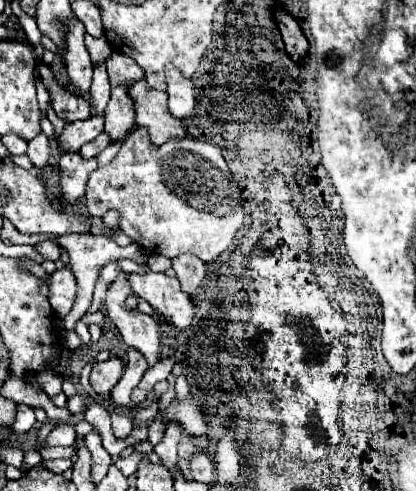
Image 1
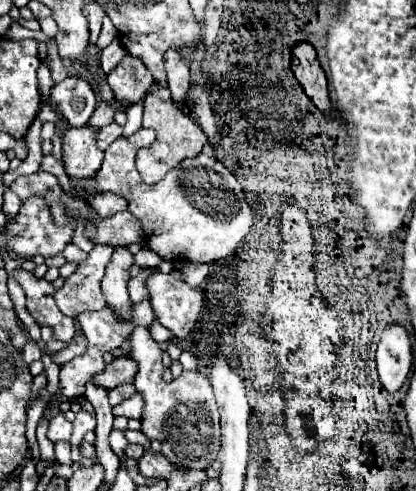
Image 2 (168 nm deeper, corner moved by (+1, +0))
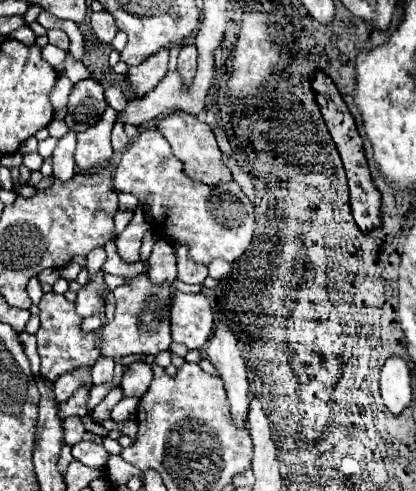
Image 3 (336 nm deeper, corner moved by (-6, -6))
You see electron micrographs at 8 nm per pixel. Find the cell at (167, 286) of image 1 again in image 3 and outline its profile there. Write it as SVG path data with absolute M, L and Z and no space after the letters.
M174 290L172 296L172 340L186 344L190 350L200 350L212 334L212 308L206 296L184 294Z

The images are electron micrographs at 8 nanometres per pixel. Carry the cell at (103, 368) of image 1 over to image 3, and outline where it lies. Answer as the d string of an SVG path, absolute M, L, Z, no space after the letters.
M134 362L126 368L120 388L124 390L124 396L136 396L140 398L152 382L152 366L146 362Z

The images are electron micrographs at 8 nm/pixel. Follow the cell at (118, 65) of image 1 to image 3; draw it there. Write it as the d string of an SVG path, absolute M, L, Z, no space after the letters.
M160 50L152 54L144 64L138 64L128 70L128 82L136 96L144 96L146 92L154 90L156 84L168 72L168 50Z

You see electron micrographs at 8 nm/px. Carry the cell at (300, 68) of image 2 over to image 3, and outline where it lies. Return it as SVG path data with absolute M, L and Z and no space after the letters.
M316 72L314 74L314 80L312 80L312 90L314 94L320 98L318 100L318 106L322 110L322 116L324 116L324 122L332 134L332 140L342 156L342 162L344 162L344 168L346 168L346 176L348 176L348 186L350 186L350 208L352 208L352 216L354 216L354 222L356 226L368 234L376 228L382 226L382 218L380 218L380 192L378 188L374 186L372 182L372 176L370 176L370 170L368 170L368 162L366 162L366 156L364 156L364 148L362 148L362 138L358 134L358 128L356 128L356 122L348 110L348 106L344 104L342 100L342 94L338 92L338 88L334 86L334 82L324 74L324 72Z

